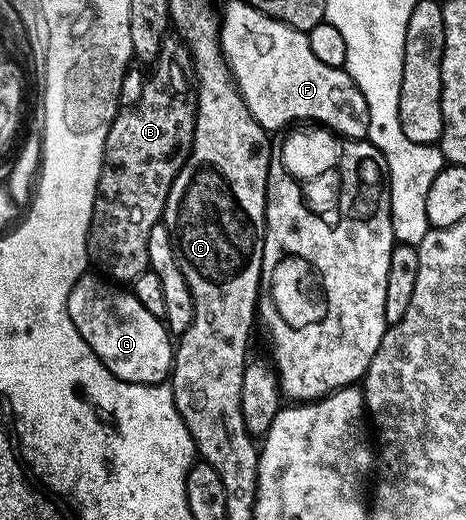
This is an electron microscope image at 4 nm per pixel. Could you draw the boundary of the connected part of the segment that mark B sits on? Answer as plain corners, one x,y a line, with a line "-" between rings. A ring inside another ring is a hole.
168,36
161,44
161,52
150,70
151,75
142,78
135,68
131,68
123,78
119,110
105,140
103,171
99,177
99,191
95,194
95,207
87,233
87,257
94,269
119,284
130,284
137,276
141,276
141,272
149,269
149,232
160,225
169,188
191,154
195,131
199,91
195,81
195,61
187,43
178,36

